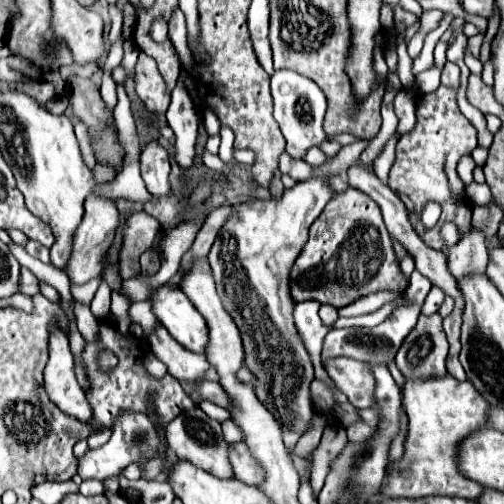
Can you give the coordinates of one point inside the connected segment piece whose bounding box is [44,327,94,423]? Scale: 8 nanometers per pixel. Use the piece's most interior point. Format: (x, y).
(61, 385)

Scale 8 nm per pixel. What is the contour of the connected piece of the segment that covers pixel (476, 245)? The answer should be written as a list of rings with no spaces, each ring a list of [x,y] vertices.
[[[470,227],[458,245],[448,249],[448,265],[450,273],[456,279],[462,279],[470,273],[482,273],[488,263],[486,251],[486,237],[480,229]]]

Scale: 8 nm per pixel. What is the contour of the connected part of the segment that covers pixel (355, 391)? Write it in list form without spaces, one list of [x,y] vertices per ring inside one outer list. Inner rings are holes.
[[[334,357],[326,361],[326,371],[356,409],[366,409],[372,405],[374,377],[370,377],[366,363],[348,357]]]

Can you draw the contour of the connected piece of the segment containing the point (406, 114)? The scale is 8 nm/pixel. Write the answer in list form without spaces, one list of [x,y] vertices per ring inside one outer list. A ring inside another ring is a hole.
[[[400,91],[397,93],[396,99],[394,99],[394,113],[400,117],[400,123],[398,123],[398,131],[396,135],[400,137],[400,133],[406,133],[414,127],[414,95],[410,91]]]

